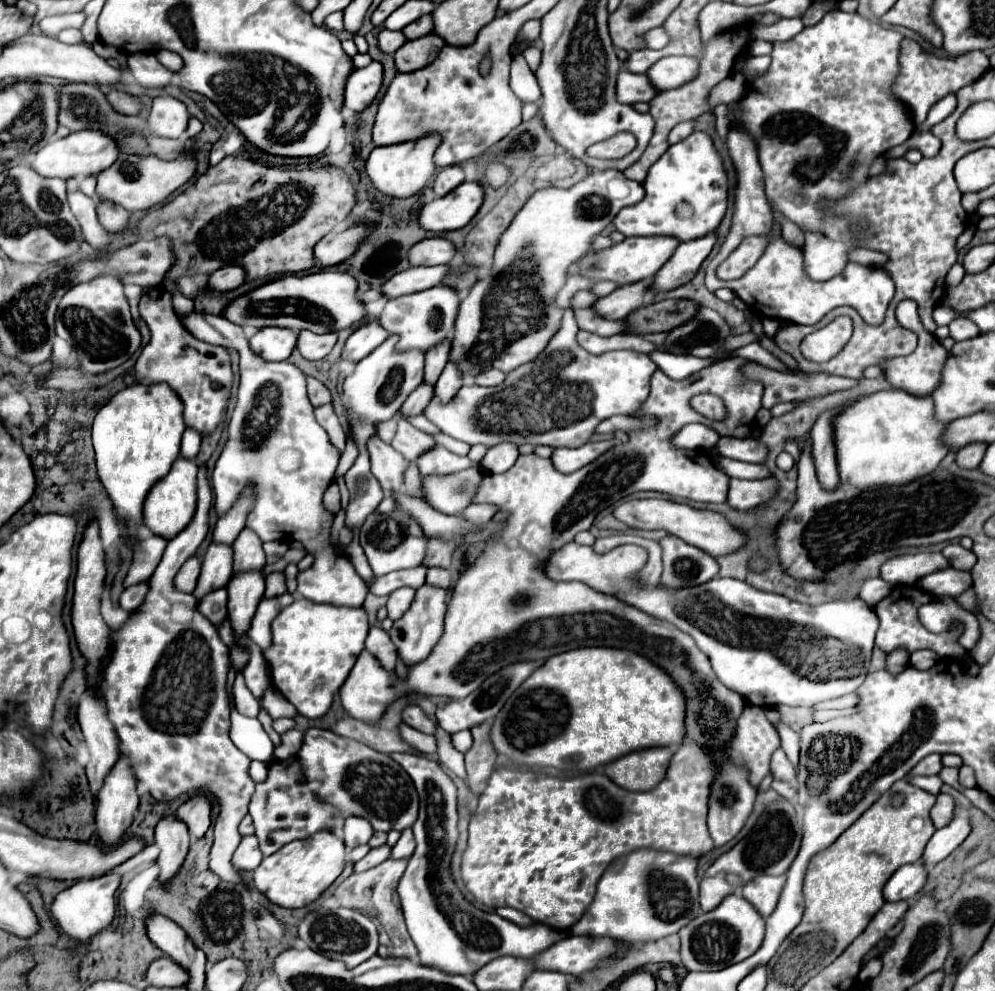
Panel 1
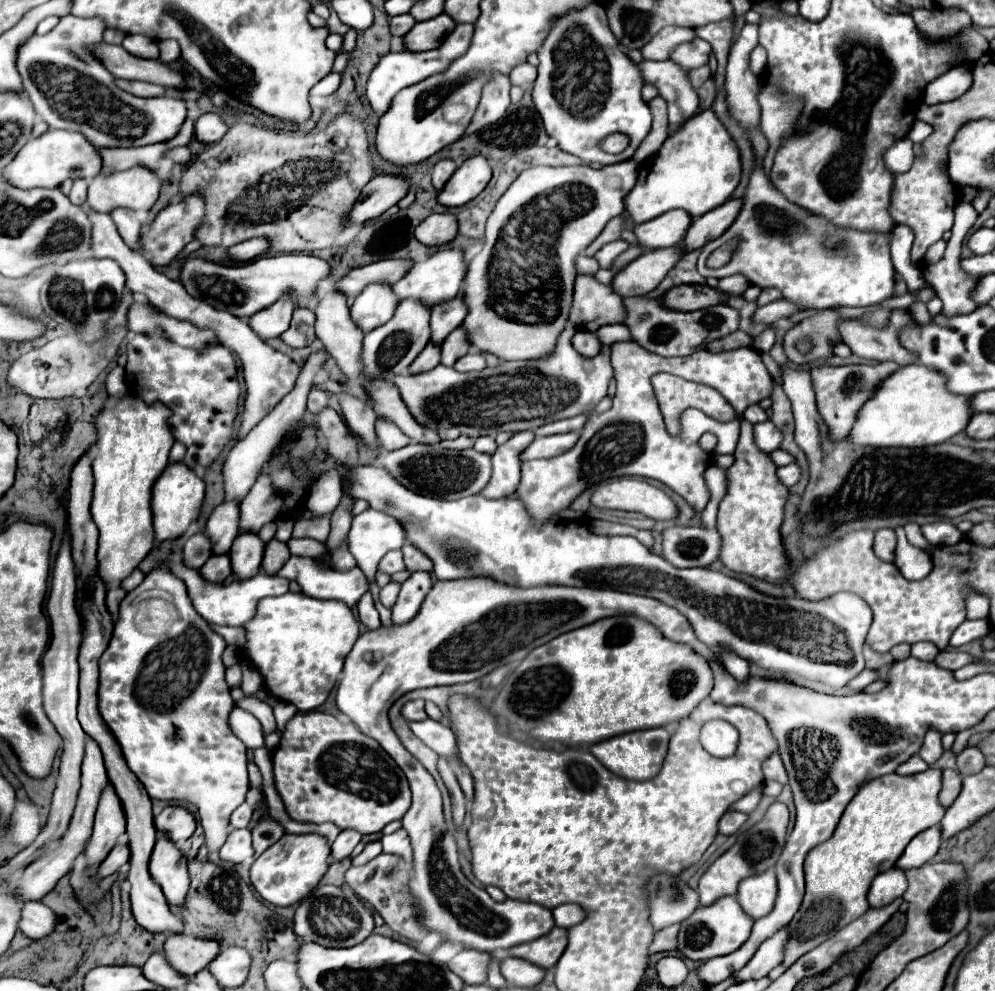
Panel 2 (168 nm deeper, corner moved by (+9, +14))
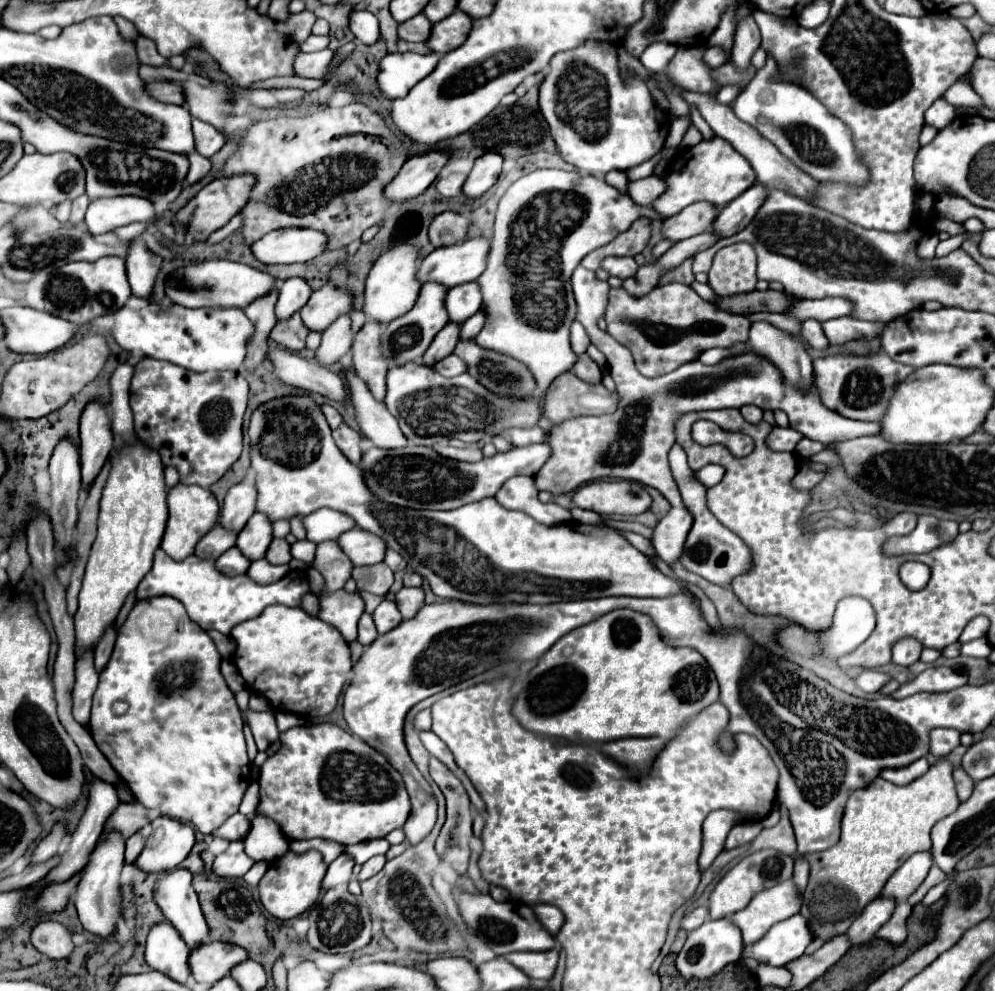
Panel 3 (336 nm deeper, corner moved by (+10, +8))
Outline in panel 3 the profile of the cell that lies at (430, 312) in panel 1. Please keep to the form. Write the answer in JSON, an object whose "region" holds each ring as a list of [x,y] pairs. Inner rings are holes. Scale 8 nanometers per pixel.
{"region":[[[486,236],[436,248],[420,264],[420,282],[440,282],[448,288],[472,282],[486,270],[488,250],[490,240]]]}

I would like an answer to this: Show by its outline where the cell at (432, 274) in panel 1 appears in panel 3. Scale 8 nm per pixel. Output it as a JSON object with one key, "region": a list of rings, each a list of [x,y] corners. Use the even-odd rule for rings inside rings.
{"region":[[[326,284],[312,292],[310,300],[300,310],[300,316],[310,332],[324,332],[336,320],[336,314],[346,314],[352,308],[354,302],[346,288],[334,288]]]}

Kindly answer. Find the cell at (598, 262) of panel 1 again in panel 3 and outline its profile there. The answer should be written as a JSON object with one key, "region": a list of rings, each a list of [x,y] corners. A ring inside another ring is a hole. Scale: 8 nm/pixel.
{"region":[[[696,202],[688,210],[664,220],[664,236],[670,240],[684,240],[702,232],[710,232],[718,216],[718,208],[710,202]]]}

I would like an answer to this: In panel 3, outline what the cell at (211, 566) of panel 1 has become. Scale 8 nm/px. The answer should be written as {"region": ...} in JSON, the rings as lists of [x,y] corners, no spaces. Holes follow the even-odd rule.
{"region":[[[238,482],[228,490],[224,498],[224,508],[218,524],[228,526],[228,530],[240,532],[254,512],[256,512],[256,486]]]}

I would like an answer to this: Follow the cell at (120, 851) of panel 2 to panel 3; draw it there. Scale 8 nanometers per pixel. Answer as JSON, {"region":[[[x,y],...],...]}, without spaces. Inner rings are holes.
{"region":[[[148,828],[136,832],[132,838],[126,840],[126,864],[132,864],[136,860],[136,854],[140,854],[140,850],[144,850],[146,838],[148,838]]]}

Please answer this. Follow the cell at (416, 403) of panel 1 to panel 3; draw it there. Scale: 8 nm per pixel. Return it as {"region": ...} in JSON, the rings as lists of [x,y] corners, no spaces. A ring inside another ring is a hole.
{"region":[[[446,324],[440,332],[438,332],[438,336],[434,338],[434,342],[430,344],[430,348],[426,350],[426,354],[424,354],[424,364],[428,364],[428,366],[432,366],[432,362],[438,362],[440,358],[444,358],[444,356],[448,356],[448,354],[452,354],[454,352],[454,346],[458,344],[458,340],[460,340],[460,324]]]}

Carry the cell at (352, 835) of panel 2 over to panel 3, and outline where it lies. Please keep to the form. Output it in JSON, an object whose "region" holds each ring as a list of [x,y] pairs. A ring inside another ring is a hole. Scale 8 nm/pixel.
{"region":[[[340,854],[330,866],[328,872],[322,880],[322,890],[330,890],[336,888],[340,884],[348,884],[352,878],[352,868],[354,868],[354,860],[348,854]]]}

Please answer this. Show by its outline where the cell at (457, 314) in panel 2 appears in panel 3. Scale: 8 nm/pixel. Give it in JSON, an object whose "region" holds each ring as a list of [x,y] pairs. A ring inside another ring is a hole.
{"region":[[[466,282],[448,292],[446,308],[450,322],[466,322],[472,314],[482,308],[482,292],[478,282]]]}

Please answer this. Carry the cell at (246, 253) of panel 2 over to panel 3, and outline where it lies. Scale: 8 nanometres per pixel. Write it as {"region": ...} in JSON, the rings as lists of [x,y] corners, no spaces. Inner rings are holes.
{"region":[[[278,228],[252,244],[262,264],[308,262],[328,248],[328,236],[312,228]]]}

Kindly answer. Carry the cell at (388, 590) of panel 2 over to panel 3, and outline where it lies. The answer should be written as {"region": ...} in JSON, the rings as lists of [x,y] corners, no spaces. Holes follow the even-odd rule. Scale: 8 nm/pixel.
{"region":[[[384,600],[372,614],[374,618],[374,624],[378,628],[378,634],[386,634],[390,632],[392,628],[396,628],[400,622],[402,622],[402,614],[398,610],[398,606],[390,600]]]}

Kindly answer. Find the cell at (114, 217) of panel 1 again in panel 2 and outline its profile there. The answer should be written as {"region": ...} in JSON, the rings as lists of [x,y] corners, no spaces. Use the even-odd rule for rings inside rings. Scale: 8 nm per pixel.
{"region":[[[115,208],[109,212],[111,220],[115,222],[121,238],[129,244],[129,248],[139,250],[139,236],[141,236],[141,222],[135,218],[135,212],[129,208]]]}

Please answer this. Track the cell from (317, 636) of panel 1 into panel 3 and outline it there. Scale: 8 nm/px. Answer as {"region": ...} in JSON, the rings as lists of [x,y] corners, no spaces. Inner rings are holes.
{"region":[[[268,606],[258,618],[246,620],[232,628],[230,636],[236,640],[234,662],[246,680],[250,692],[264,696],[276,710],[292,712],[304,718],[320,718],[330,714],[336,704],[338,696],[346,684],[346,676],[352,670],[350,660],[350,646],[320,618],[306,614],[302,608],[290,606]]]}

